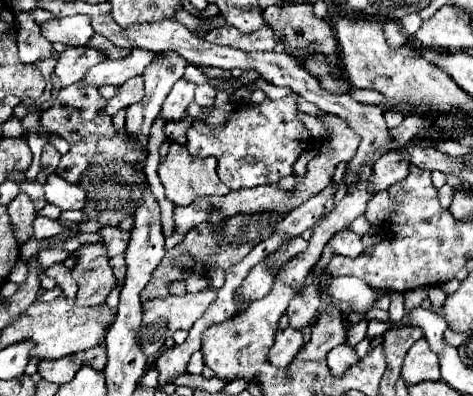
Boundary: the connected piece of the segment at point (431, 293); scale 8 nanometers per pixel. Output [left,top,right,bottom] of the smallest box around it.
[428,286,446,313]

